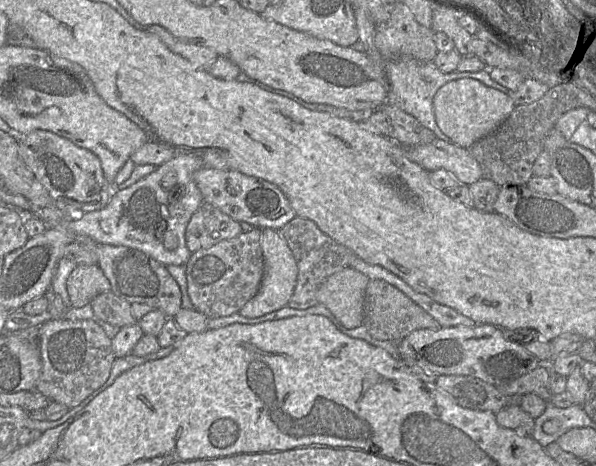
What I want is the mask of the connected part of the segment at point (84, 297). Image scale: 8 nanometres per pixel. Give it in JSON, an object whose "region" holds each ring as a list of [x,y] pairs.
{"region":[[[79,264],[67,279],[67,293],[71,308],[80,308],[99,294],[111,289],[110,282],[98,265]]]}

